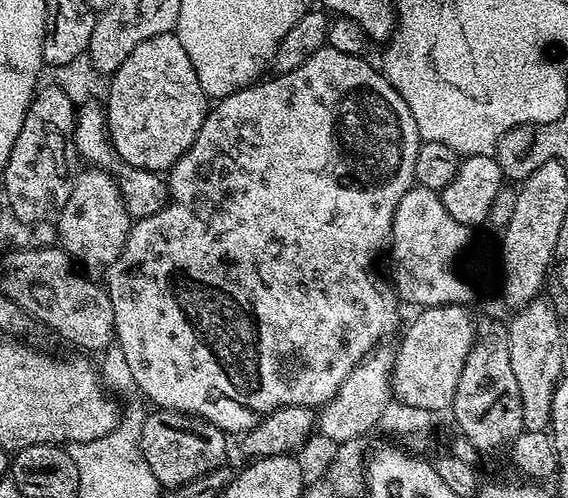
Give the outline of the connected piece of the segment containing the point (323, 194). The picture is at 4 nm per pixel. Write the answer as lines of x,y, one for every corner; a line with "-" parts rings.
325,45
318,49
308,60
303,61
302,65
298,65
298,69
294,69
285,75
273,74
271,76
272,79
265,78
263,81
257,81
252,86
243,87
241,91
235,91
233,95
228,95
225,99
219,100
209,110
206,118
204,118
204,124
202,125
202,129
198,129
198,137
194,141
194,145
190,145
187,153
167,172
168,204
158,213
133,222
130,233
126,237
126,245
122,249
122,253
118,253
118,257
113,261
112,266
107,268
106,275
108,275
108,283
106,282
106,290
110,297
110,305
114,309
114,325
116,326
115,342
122,349
122,353
126,353
126,362
130,364
130,373
134,373
136,391
149,404
151,404
150,402
156,403
152,405
166,411
181,411
187,415
196,415
200,419
210,421
219,431
225,433
233,433
232,431
243,433
254,429
254,425
258,425
260,419
263,419
271,411
276,411
280,407
302,405
303,407
319,409
325,403
329,403
338,393
342,381
346,381
346,377
350,377
350,373
354,368
371,351
375,350
381,341
386,340
384,338
395,329
396,322
400,319
399,305
401,306
401,304
398,302
398,296
391,282
385,276
383,279
382,276
375,275
372,272
372,262
375,261
376,254
383,247
385,250
389,246
392,237
392,218
398,209
398,201
416,183
415,158
418,157
422,140
418,129
414,125
414,117
410,113
406,101
402,101
400,94
392,88
387,74
381,73
379,75
366,60
367,58
358,55
338,53
338,49

